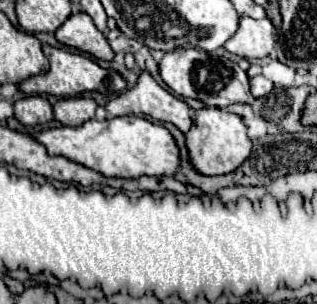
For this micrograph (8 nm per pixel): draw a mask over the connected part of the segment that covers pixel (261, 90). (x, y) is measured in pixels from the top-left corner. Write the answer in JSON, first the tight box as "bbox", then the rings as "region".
{"bbox":[250,76,272,98],"region":[[[264,76],[250,78],[250,92],[254,98],[266,96],[266,94],[270,94],[270,90],[272,90],[272,82],[268,78],[264,78]]]}

